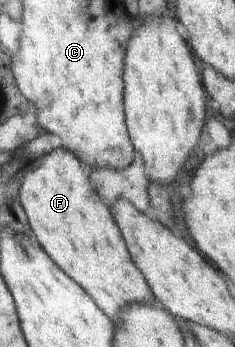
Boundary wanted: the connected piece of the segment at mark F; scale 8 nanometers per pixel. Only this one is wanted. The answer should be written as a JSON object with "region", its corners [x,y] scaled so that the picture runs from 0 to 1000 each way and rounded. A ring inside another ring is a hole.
{"region":[[[247,424],[140,458],[132,487],[85,533],[85,582],[136,651],[145,683],[247,767],[396,859],[498,937],[511,902],[566,870],[655,873],[626,801],[532,712],[502,643],[481,637],[464,597],[387,545],[328,450]]]}

